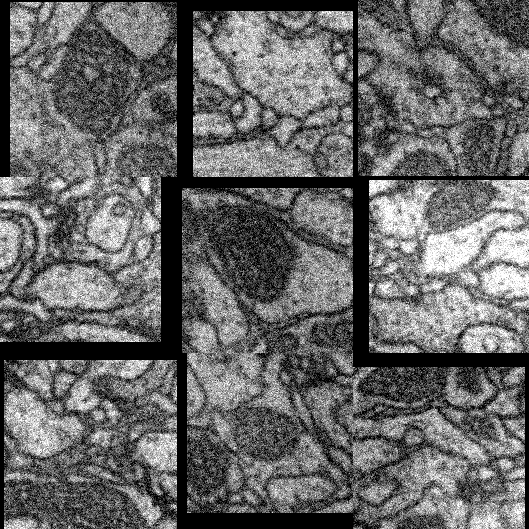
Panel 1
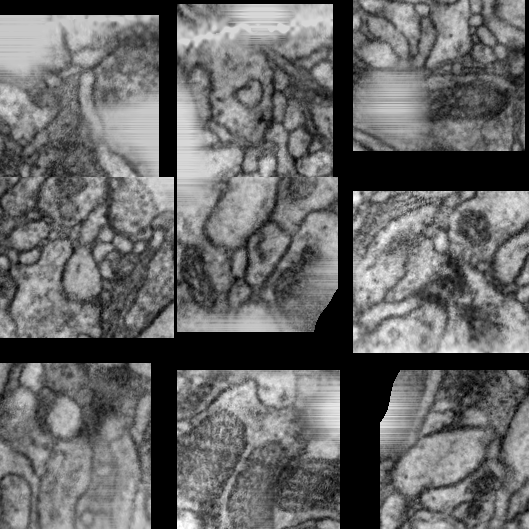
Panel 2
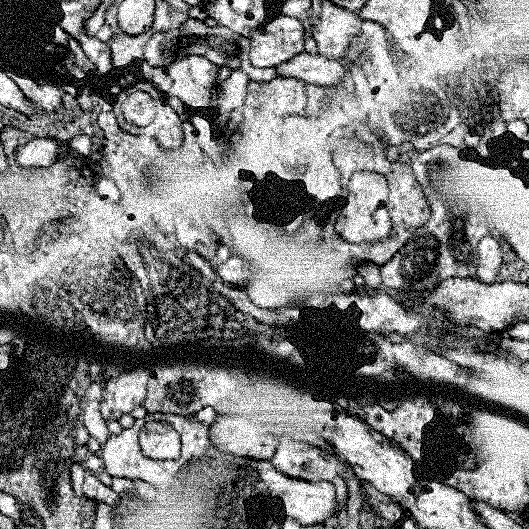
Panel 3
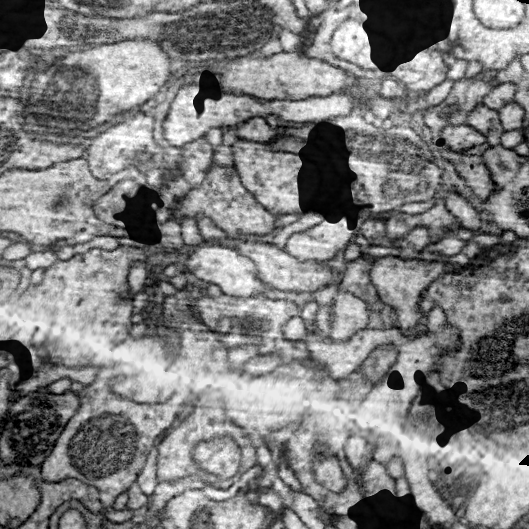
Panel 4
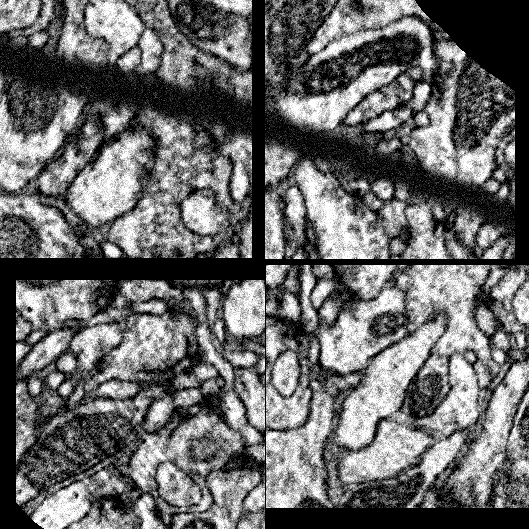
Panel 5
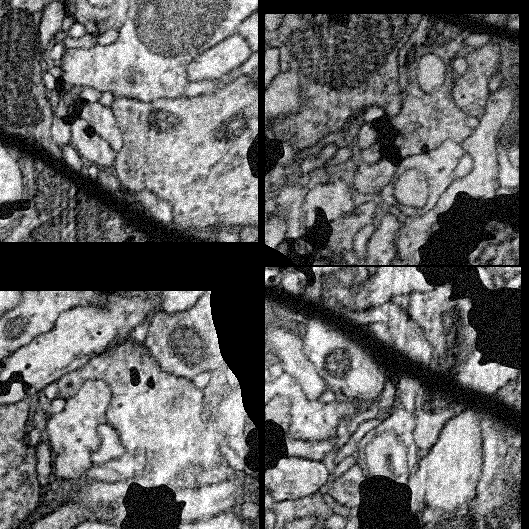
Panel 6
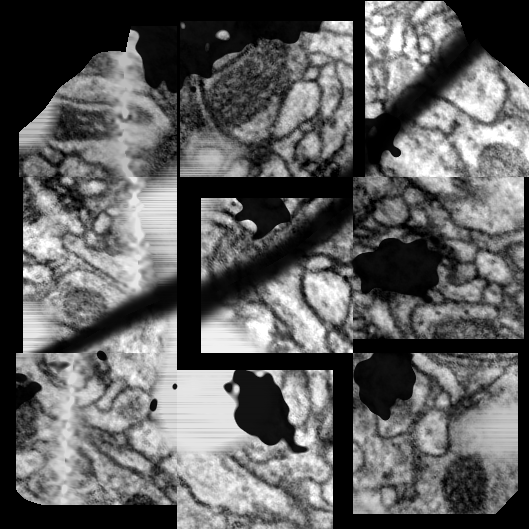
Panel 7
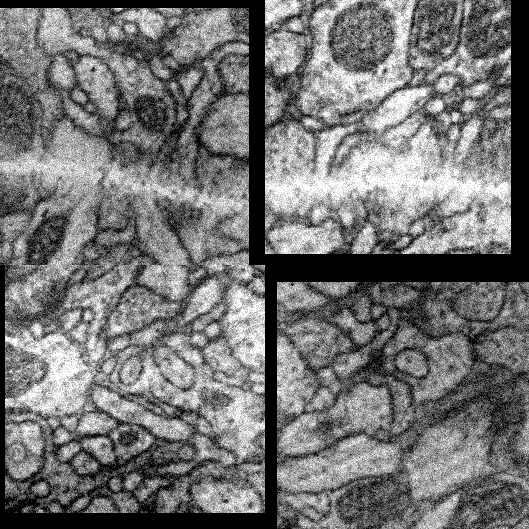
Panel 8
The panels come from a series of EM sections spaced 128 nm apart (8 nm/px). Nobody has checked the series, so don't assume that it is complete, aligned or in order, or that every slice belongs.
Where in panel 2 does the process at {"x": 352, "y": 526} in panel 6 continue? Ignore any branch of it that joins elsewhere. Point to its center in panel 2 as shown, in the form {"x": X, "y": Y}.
{"x": 392, "y": 513}

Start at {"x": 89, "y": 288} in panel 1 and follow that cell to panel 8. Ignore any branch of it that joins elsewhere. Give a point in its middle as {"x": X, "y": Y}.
{"x": 244, "y": 124}

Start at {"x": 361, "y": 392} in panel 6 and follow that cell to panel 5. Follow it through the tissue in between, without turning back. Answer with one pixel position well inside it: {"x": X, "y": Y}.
{"x": 364, "y": 330}

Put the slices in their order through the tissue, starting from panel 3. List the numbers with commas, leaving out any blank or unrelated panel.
3, 6, 2, 7, 5, 8, 4, 1

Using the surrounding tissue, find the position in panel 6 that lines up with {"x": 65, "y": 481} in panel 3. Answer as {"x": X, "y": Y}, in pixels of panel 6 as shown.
{"x": 28, "y": 39}

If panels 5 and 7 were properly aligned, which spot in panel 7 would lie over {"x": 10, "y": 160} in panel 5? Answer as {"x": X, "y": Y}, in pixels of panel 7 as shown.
{"x": 473, "y": 82}

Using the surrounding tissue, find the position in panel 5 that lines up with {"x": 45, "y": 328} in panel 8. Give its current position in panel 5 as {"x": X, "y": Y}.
{"x": 417, "y": 122}

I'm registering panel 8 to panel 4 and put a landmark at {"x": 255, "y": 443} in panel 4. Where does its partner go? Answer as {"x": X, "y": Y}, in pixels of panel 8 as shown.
{"x": 218, "y": 95}

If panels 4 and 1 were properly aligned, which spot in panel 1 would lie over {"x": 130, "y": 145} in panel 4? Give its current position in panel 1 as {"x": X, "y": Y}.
{"x": 331, "y": 221}

